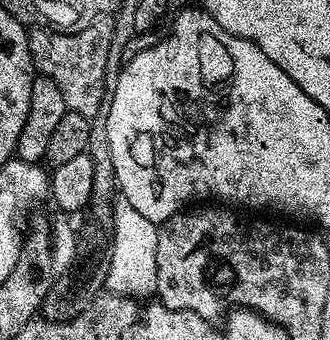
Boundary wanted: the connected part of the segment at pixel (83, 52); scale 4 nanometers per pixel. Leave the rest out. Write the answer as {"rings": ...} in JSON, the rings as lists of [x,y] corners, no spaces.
{"rings":[[[109,18],[97,20],[91,26],[87,26],[87,30],[78,32],[54,32],[52,28],[28,29],[29,52],[33,56],[32,67],[40,75],[51,78],[55,86],[59,86],[68,111],[93,118],[106,107],[105,75],[112,32],[113,20]]]}

